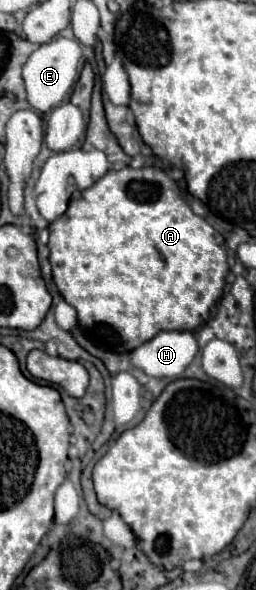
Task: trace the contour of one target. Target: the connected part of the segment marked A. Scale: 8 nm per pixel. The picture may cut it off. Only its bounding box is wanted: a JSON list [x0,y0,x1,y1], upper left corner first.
[48,167,229,353]

